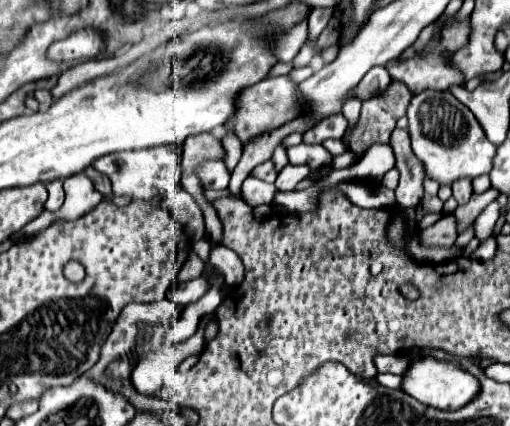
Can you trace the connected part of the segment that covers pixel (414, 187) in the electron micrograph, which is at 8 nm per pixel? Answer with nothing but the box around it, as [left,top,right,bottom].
[390,128,424,206]

